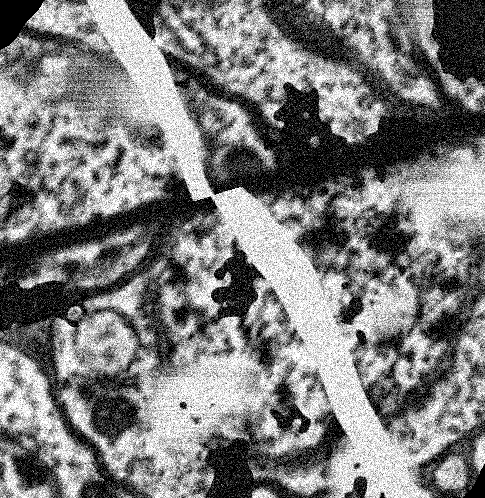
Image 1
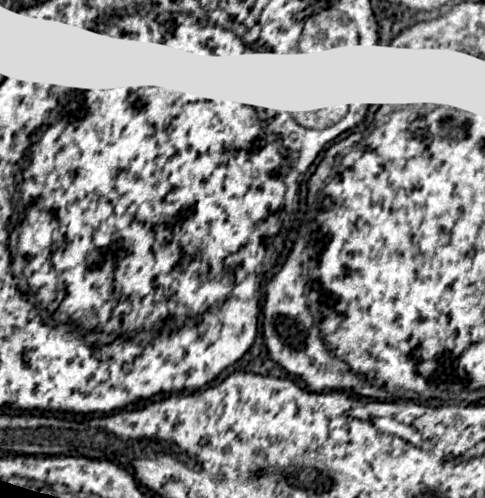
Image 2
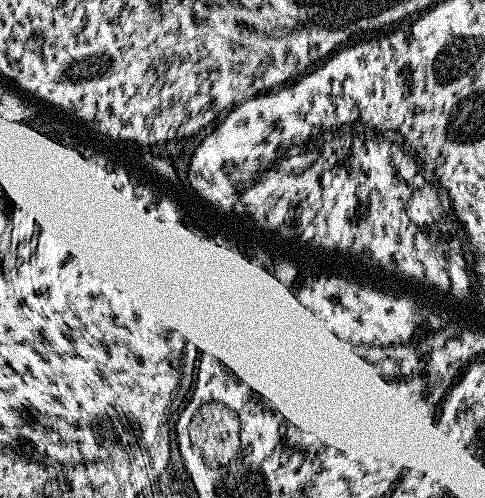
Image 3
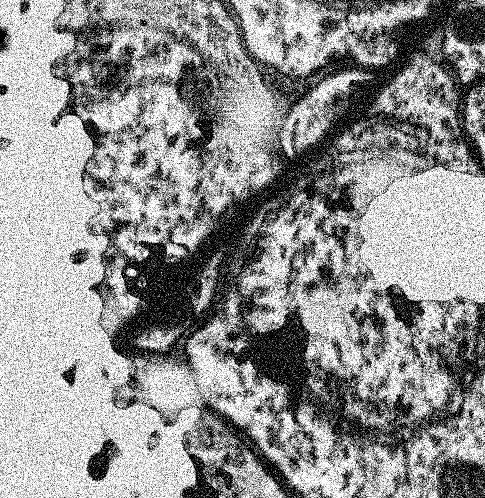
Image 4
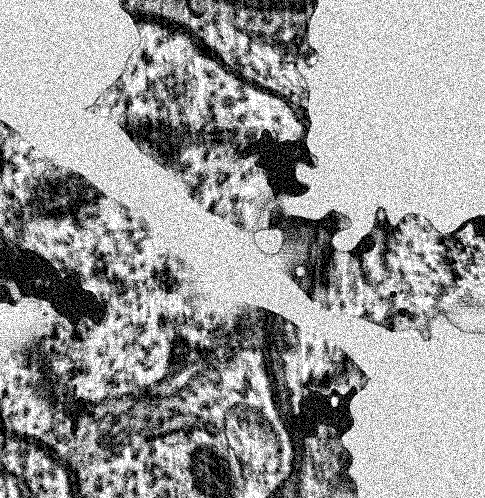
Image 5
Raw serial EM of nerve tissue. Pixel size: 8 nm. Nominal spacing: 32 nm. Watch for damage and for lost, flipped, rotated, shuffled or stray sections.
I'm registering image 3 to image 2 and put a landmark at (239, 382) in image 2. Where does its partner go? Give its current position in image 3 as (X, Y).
(191, 123)

